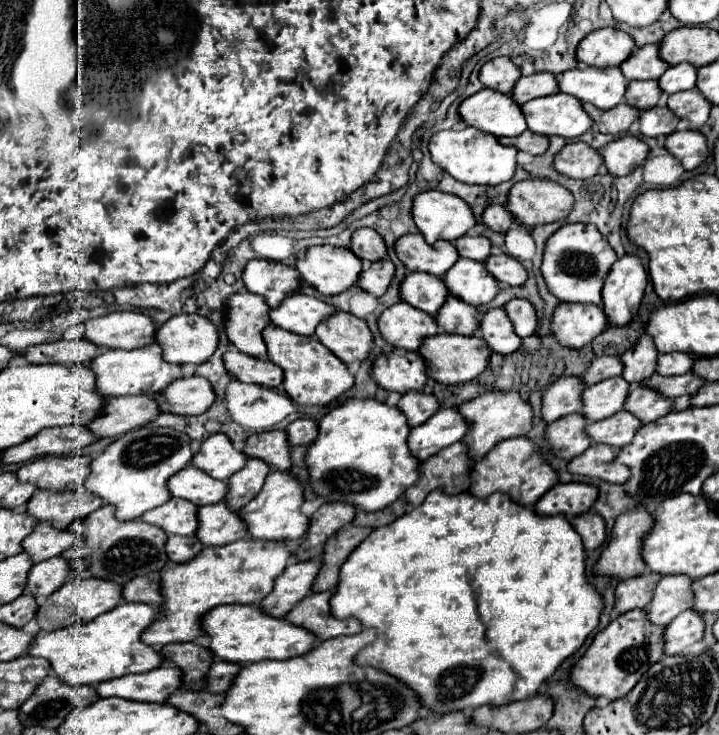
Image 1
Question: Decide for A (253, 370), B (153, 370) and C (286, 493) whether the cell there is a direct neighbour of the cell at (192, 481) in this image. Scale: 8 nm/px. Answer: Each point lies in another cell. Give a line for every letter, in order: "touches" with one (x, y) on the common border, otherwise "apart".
A: apart
B: apart
C: apart

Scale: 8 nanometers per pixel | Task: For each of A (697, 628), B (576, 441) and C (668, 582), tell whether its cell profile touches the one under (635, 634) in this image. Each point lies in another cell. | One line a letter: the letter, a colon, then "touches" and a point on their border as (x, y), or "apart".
A: touches (664, 641)
B: apart
C: touches (654, 623)

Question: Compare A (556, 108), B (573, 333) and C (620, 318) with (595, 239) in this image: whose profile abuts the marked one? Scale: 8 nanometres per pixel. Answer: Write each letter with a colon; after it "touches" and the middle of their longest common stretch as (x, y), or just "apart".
A: apart
B: touches (581, 303)
C: touches (604, 282)

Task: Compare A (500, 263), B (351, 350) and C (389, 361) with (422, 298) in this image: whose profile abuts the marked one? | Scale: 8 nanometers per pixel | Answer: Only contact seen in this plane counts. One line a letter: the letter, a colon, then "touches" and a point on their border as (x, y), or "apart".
A: apart
B: apart
C: apart

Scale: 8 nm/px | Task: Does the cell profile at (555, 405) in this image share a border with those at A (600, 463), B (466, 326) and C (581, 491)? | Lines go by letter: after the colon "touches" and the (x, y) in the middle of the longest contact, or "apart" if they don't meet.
A: apart
B: apart
C: apart

